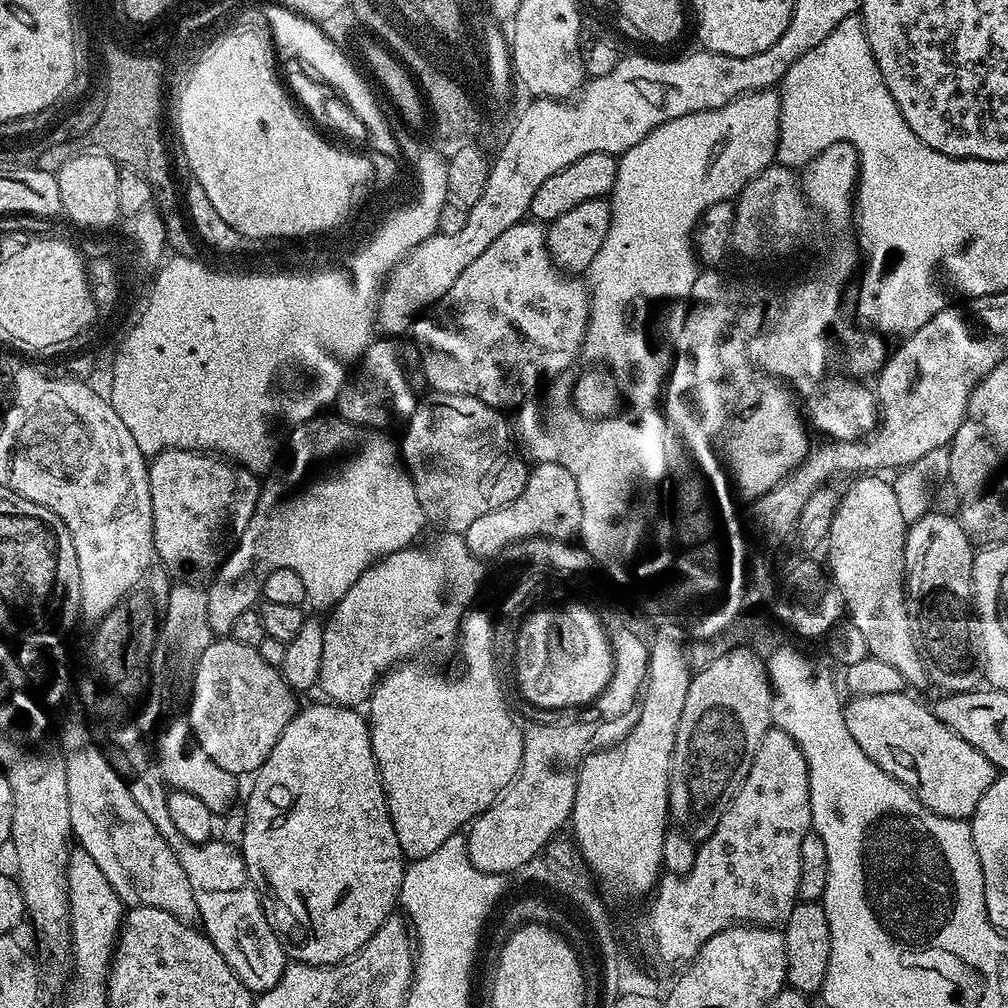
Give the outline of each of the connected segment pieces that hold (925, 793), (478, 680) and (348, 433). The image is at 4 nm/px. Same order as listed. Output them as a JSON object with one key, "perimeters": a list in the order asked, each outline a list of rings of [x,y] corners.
{"perimeters":[[[[903,690],[852,696],[844,704],[846,730],[850,730],[854,742],[862,746],[866,758],[908,787],[912,795],[920,799],[922,806],[939,816],[968,820],[998,777],[998,769],[986,754],[974,750],[966,738],[958,738],[950,726],[938,722],[927,703],[919,704],[907,694]]],[[[472,610],[465,615],[460,622],[460,635],[458,637],[458,649],[460,656],[464,659],[464,673],[461,676],[452,676],[447,680],[444,676],[439,676],[432,668],[423,668],[420,662],[405,662],[397,664],[394,668],[389,668],[379,680],[376,681],[376,687],[373,688],[370,699],[367,701],[366,719],[368,722],[368,733],[370,742],[374,750],[374,758],[380,766],[380,781],[386,794],[386,802],[390,810],[390,818],[394,822],[394,834],[398,834],[398,846],[402,846],[405,857],[409,861],[421,860],[426,858],[426,854],[434,854],[446,838],[457,835],[465,826],[471,825],[476,817],[481,816],[494,801],[500,799],[516,775],[520,773],[520,763],[524,753],[524,733],[521,725],[516,725],[516,720],[512,717],[512,712],[508,709],[508,704],[504,701],[504,692],[500,689],[500,680],[496,677],[496,656],[492,639],[493,617],[487,616],[484,612]]],[[[321,414],[315,416],[312,420],[306,421],[305,424],[295,425],[289,432],[292,433],[286,436],[288,453],[285,456],[283,453],[282,459],[275,465],[271,475],[267,477],[269,480],[265,479],[261,483],[260,497],[254,506],[254,514],[250,518],[250,522],[246,522],[246,530],[242,530],[235,548],[228,553],[227,558],[220,563],[219,568],[216,569],[214,575],[211,577],[210,583],[212,585],[207,585],[208,617],[210,618],[210,630],[213,637],[227,637],[232,631],[238,614],[242,614],[251,608],[256,608],[261,603],[264,594],[264,583],[266,582],[266,578],[270,578],[270,574],[274,574],[274,570],[294,570],[294,574],[298,574],[298,578],[302,578],[302,583],[306,585],[307,603],[309,605],[313,604],[316,608],[331,610],[335,608],[336,603],[346,594],[346,590],[350,590],[350,586],[354,586],[354,582],[358,582],[358,578],[362,578],[362,574],[371,564],[376,564],[382,558],[386,558],[398,550],[409,547],[415,541],[412,539],[423,528],[426,528],[422,502],[418,502],[418,494],[414,490],[414,482],[410,478],[408,469],[404,466],[401,449],[398,447],[397,441],[395,444],[388,437],[389,433],[387,431],[364,428],[361,424],[352,424],[349,420],[342,419],[338,414]]]]}

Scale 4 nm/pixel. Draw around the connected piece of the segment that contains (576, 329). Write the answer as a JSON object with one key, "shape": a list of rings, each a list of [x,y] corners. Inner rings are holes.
{"shape":[[[521,222],[510,226],[510,230],[506,230],[506,234],[501,234],[498,238],[494,238],[494,242],[490,242],[490,246],[486,246],[486,250],[482,250],[482,254],[478,254],[478,258],[474,258],[474,262],[470,262],[470,266],[466,266],[466,270],[462,270],[462,275],[454,281],[454,286],[450,286],[450,290],[446,290],[446,294],[442,294],[440,301],[437,304],[433,304],[427,312],[413,320],[410,336],[416,339],[414,348],[418,353],[418,368],[422,373],[423,379],[424,376],[428,379],[429,389],[432,392],[462,394],[470,398],[478,398],[482,403],[489,404],[490,407],[497,410],[505,410],[504,408],[512,407],[512,409],[515,409],[529,399],[537,391],[536,384],[541,383],[540,385],[543,385],[553,378],[560,378],[565,375],[564,371],[575,362],[576,356],[578,360],[578,357],[581,355],[587,325],[587,283],[575,275],[563,272],[552,261],[548,253],[548,237],[545,229],[539,223]]]}

